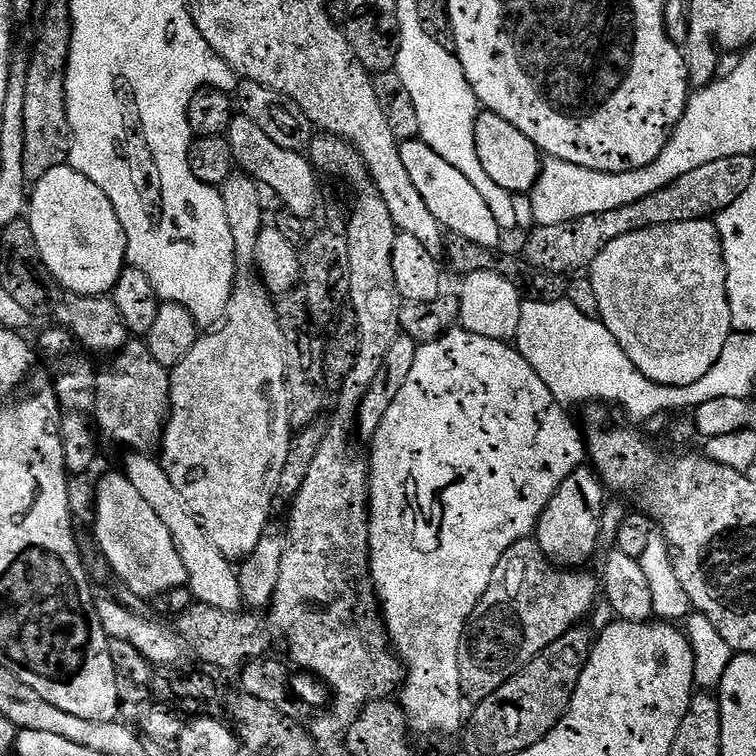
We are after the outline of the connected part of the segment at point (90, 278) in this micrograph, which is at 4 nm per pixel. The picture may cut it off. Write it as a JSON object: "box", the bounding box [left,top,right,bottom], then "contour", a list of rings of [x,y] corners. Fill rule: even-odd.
{"box":[26,164,128,296],"contour":[[[63,164],[54,170],[50,170],[50,174],[42,177],[31,189],[30,203],[26,209],[26,219],[30,230],[34,230],[34,238],[38,241],[38,250],[42,254],[42,262],[48,267],[49,277],[55,283],[57,280],[65,288],[65,293],[73,296],[107,296],[111,293],[112,288],[116,285],[118,278],[122,274],[122,270],[126,266],[128,259],[128,239],[122,230],[122,222],[118,222],[118,214],[114,214],[114,206],[110,206],[110,198],[106,198],[106,194],[102,190],[98,190],[98,186],[94,186],[94,182],[90,182],[90,178],[86,178],[86,174],[74,170],[68,164]]]}

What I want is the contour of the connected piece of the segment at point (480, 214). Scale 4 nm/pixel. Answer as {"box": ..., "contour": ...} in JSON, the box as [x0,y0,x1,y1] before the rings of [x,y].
{"box":[400,138,502,250],"contour":[[[417,138],[403,141],[400,153],[406,171],[410,173],[410,182],[414,182],[418,194],[422,194],[422,202],[430,206],[430,214],[438,218],[441,226],[452,236],[466,238],[485,250],[496,250],[502,230],[498,222],[494,222],[494,214],[490,214],[490,206],[486,206],[482,194],[474,190],[474,185],[460,171],[454,170],[454,166],[450,166],[450,162],[442,158],[442,154],[434,154],[434,150],[425,140]]]}

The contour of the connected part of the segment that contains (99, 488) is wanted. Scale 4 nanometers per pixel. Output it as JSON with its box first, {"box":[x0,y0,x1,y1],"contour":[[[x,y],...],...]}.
{"box":[96,471,188,601],"contour":[[[123,471],[108,472],[96,484],[96,544],[110,572],[124,583],[123,587],[127,591],[133,592],[141,601],[151,601],[153,596],[183,588],[188,583],[186,566],[182,566],[182,558],[178,555],[178,546],[174,546],[174,538],[170,538],[170,530],[166,530],[162,518],[154,514],[153,508],[142,499],[142,494],[138,494],[138,489],[128,481]]]}

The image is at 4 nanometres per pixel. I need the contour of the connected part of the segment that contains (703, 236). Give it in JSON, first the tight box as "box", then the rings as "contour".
{"box":[590,219,733,386],"contour":[[[711,219],[674,222],[672,225],[654,226],[634,233],[623,234],[614,242],[610,242],[590,267],[594,295],[598,298],[600,323],[606,326],[606,330],[610,330],[610,334],[614,334],[618,346],[622,346],[622,350],[626,350],[626,358],[630,358],[630,362],[634,362],[634,366],[638,366],[638,370],[642,370],[642,374],[646,374],[646,378],[650,378],[655,384],[662,386],[690,386],[694,382],[698,382],[698,378],[710,374],[710,370],[718,362],[718,358],[722,358],[722,350],[733,334],[731,308],[727,296],[727,278],[723,242],[720,239],[717,225]]]}

